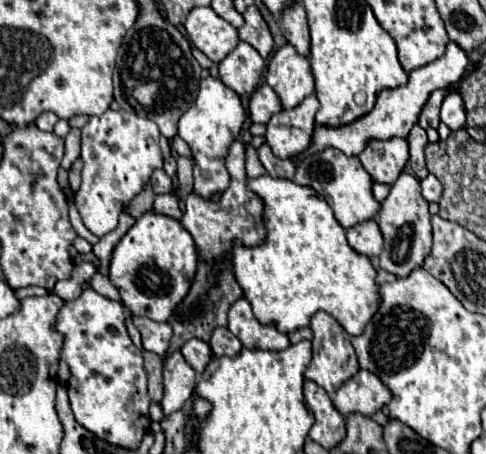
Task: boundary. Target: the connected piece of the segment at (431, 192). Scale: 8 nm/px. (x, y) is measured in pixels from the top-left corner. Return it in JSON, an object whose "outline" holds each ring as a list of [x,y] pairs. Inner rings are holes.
{"outline":[[[429,175],[425,181],[421,181],[421,187],[423,187],[423,197],[427,201],[439,201],[443,195],[443,185],[433,175]]]}

